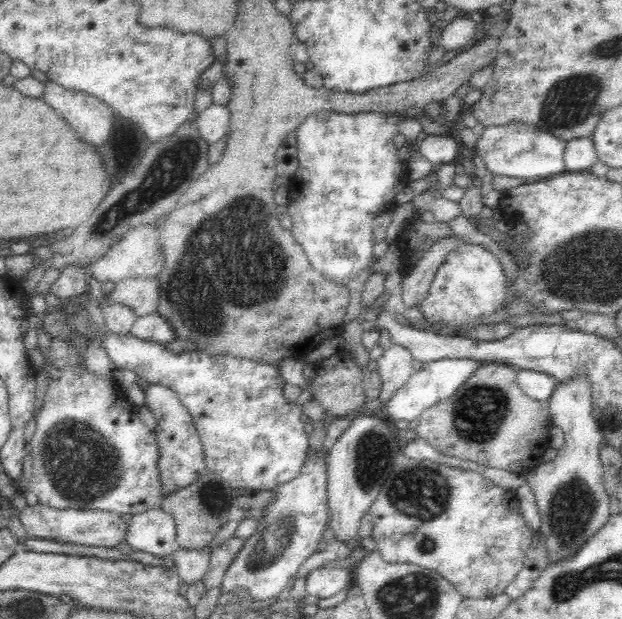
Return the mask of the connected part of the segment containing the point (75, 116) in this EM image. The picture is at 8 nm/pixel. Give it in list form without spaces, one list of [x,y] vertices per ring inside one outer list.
[[[54,82],[44,84],[43,100],[74,126],[80,142],[102,146],[112,130],[114,112],[102,101],[83,91],[63,88]]]

